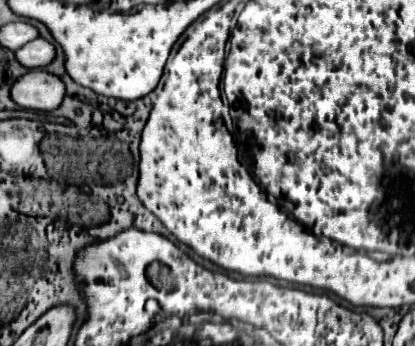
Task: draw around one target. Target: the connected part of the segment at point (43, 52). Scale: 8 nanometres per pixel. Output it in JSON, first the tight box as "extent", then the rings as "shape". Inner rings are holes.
{"extent":[16,37,56,69],"shape":[[[42,37],[26,43],[20,51],[16,51],[16,59],[28,69],[42,69],[46,63],[52,63],[52,57],[56,57],[54,45]]]}

